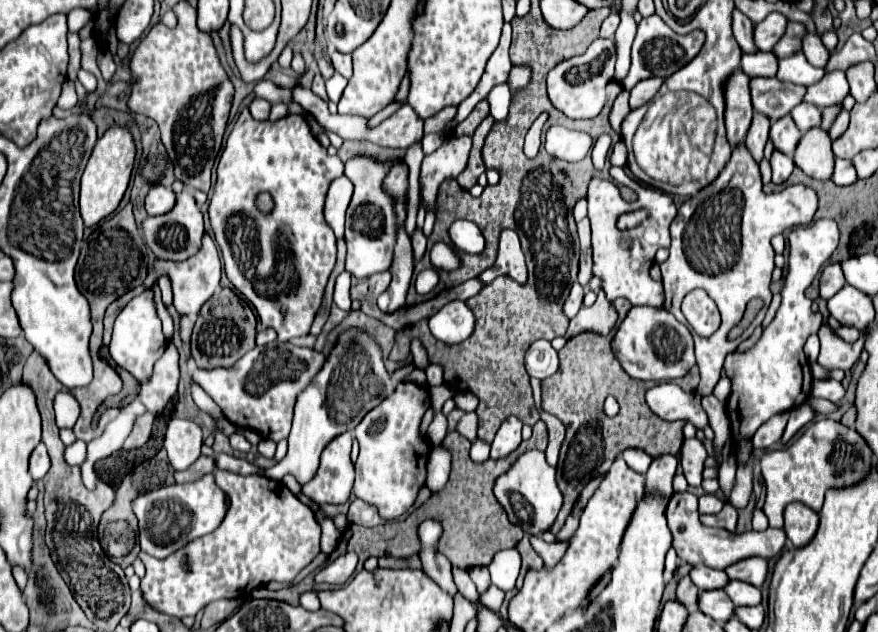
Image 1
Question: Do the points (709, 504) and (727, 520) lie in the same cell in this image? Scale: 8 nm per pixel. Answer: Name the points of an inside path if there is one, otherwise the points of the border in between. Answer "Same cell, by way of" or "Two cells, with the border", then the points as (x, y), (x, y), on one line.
Two cells, with the border (699, 515), (719, 515), (719, 513), (722, 511), (722, 508), (724, 508), (725, 504)

